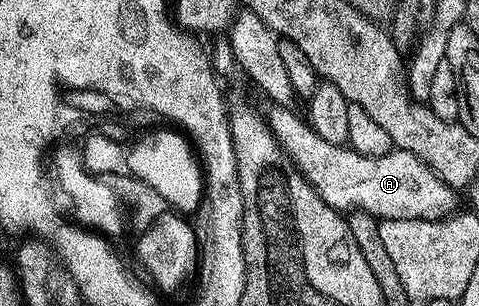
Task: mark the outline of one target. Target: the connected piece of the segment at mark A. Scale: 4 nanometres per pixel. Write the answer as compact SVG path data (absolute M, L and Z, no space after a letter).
M275 105L271 109L267 125L283 154L337 212L364 212L386 221L439 221L454 209L456 192L412 152L392 148L385 155L363 156L350 146L326 142L292 108Z

